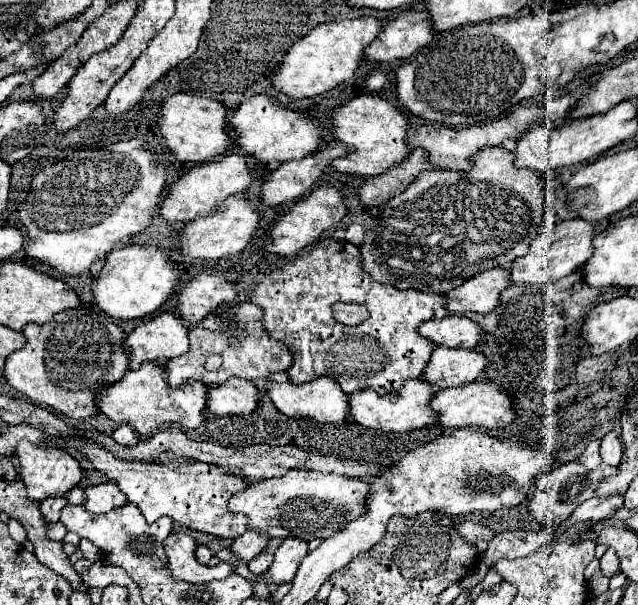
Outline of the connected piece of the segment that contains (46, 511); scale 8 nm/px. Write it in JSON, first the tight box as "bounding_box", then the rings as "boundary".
{"bounding_box":[40,496,68,522],"boundary":[[[48,496],[46,500],[40,502],[40,510],[44,514],[44,518],[48,522],[58,522],[60,518],[60,510],[68,504],[68,498],[66,496]]]}

